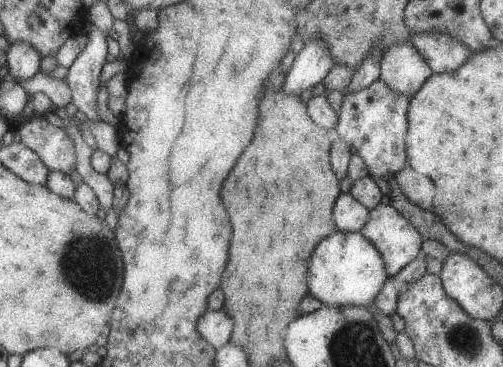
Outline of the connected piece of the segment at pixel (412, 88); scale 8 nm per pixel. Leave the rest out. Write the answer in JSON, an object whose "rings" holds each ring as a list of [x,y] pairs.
{"rings":[[[407,40],[393,44],[382,54],[378,79],[403,96],[413,96],[432,72]]]}

